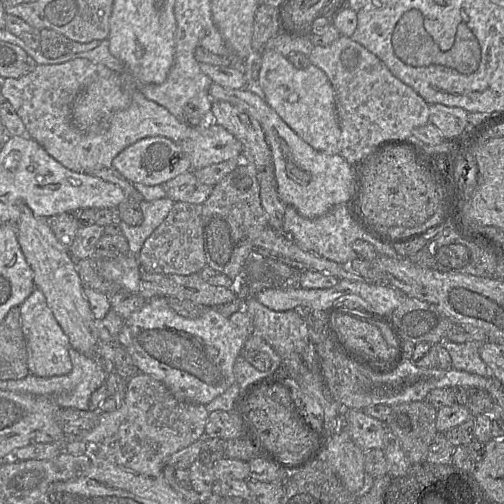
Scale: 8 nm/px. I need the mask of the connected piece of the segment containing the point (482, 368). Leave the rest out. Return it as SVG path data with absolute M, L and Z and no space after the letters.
M446 340L437 345L442 345L448 351L452 360L452 368L482 377L489 377L490 371L479 354L480 344L471 342L454 343Z

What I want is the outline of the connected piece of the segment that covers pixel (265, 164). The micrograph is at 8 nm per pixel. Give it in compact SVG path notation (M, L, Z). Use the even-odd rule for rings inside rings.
M213 101L211 113L217 125L225 128L231 133L242 145L241 160L251 164L256 172L265 170L271 166L272 155L268 144L265 141L264 133L260 124L244 111L225 101Z

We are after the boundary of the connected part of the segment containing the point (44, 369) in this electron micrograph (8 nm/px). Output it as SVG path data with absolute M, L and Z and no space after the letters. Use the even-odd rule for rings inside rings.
M37 287L20 305L21 328L23 331L29 373L39 377L61 376L70 373L70 343L47 305L46 298Z

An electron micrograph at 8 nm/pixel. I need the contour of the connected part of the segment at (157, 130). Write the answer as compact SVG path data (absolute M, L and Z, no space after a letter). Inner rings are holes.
M75 58L61 64L37 65L23 77L3 79L1 94L13 106L31 138L63 166L79 173L91 174L112 168L113 159L121 151L143 138L162 136L179 143L195 138L210 126L204 119L197 126L178 121L166 108L146 99L128 75L126 81L132 89L130 105L113 113L109 119L92 124L87 130L77 128L71 117L75 98L92 82L113 74L117 73L102 64Z

